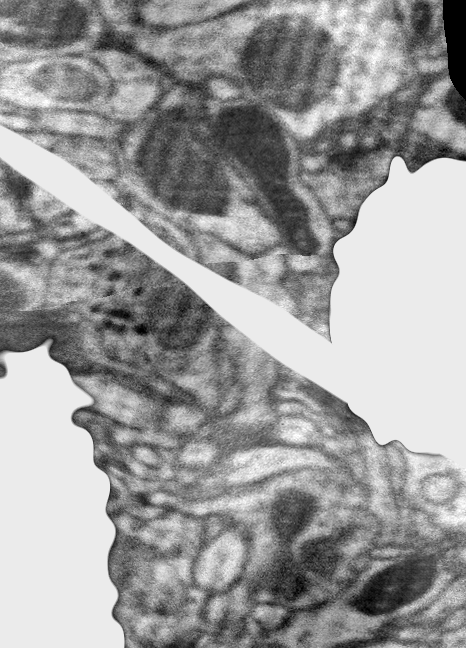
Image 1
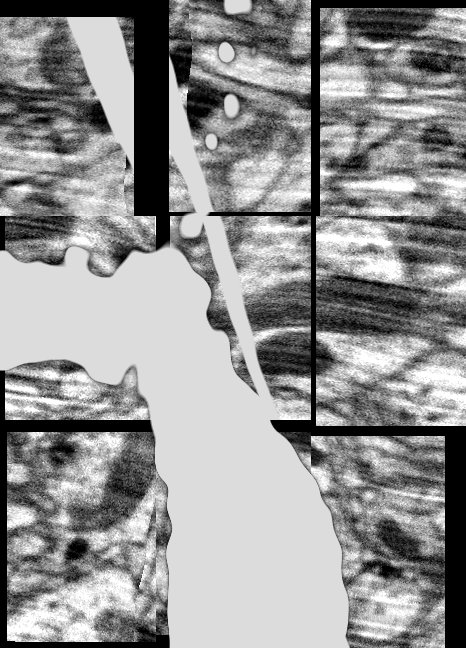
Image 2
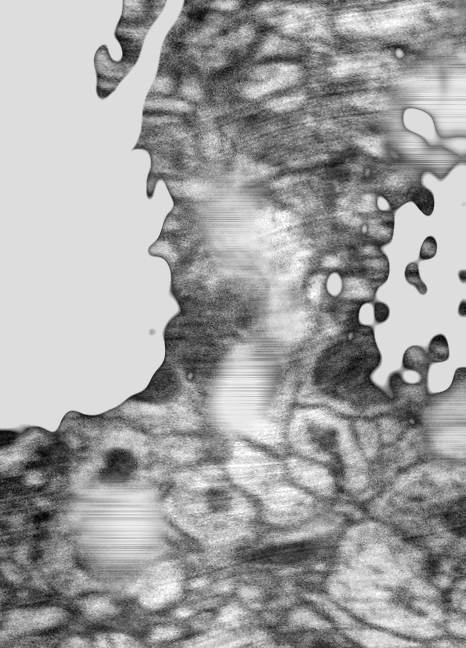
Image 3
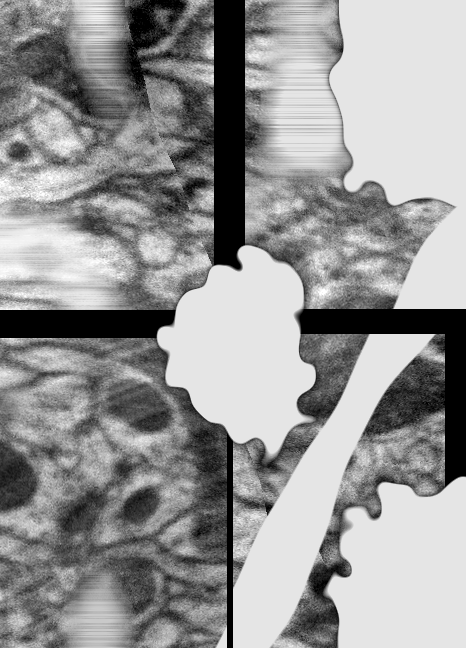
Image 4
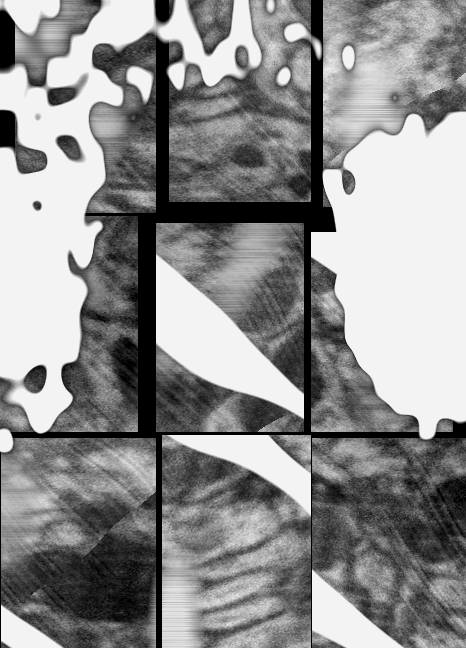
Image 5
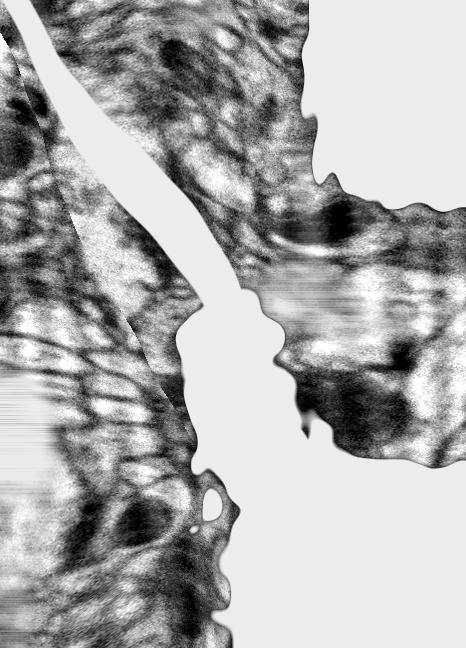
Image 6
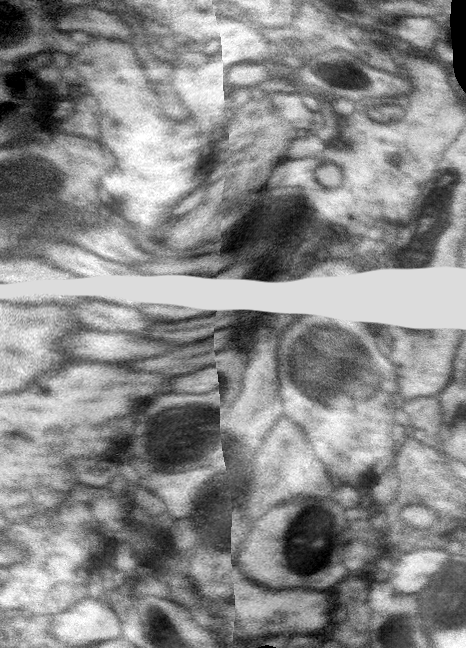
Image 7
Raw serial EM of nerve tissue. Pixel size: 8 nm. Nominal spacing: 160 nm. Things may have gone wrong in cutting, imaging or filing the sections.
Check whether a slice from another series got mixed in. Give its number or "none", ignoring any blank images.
none

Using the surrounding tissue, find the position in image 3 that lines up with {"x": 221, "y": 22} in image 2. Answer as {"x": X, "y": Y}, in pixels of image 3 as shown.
{"x": 252, "y": 47}

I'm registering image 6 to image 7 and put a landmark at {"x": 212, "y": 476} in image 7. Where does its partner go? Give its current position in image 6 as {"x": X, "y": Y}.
{"x": 181, "y": 550}

